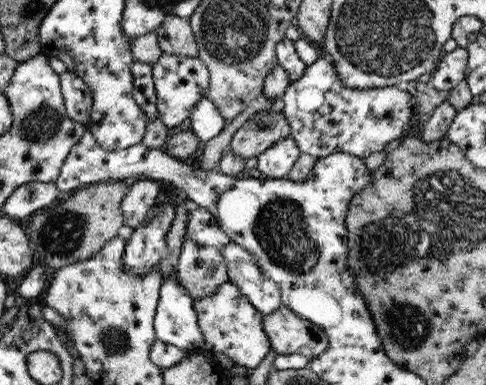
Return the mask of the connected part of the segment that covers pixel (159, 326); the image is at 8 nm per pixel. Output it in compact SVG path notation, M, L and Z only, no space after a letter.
M171 272L169 278L162 281L159 301L154 315L154 330L157 340L161 340L167 345L173 345L186 353L203 352L204 338L201 334L193 302L189 292L177 280L177 272Z

